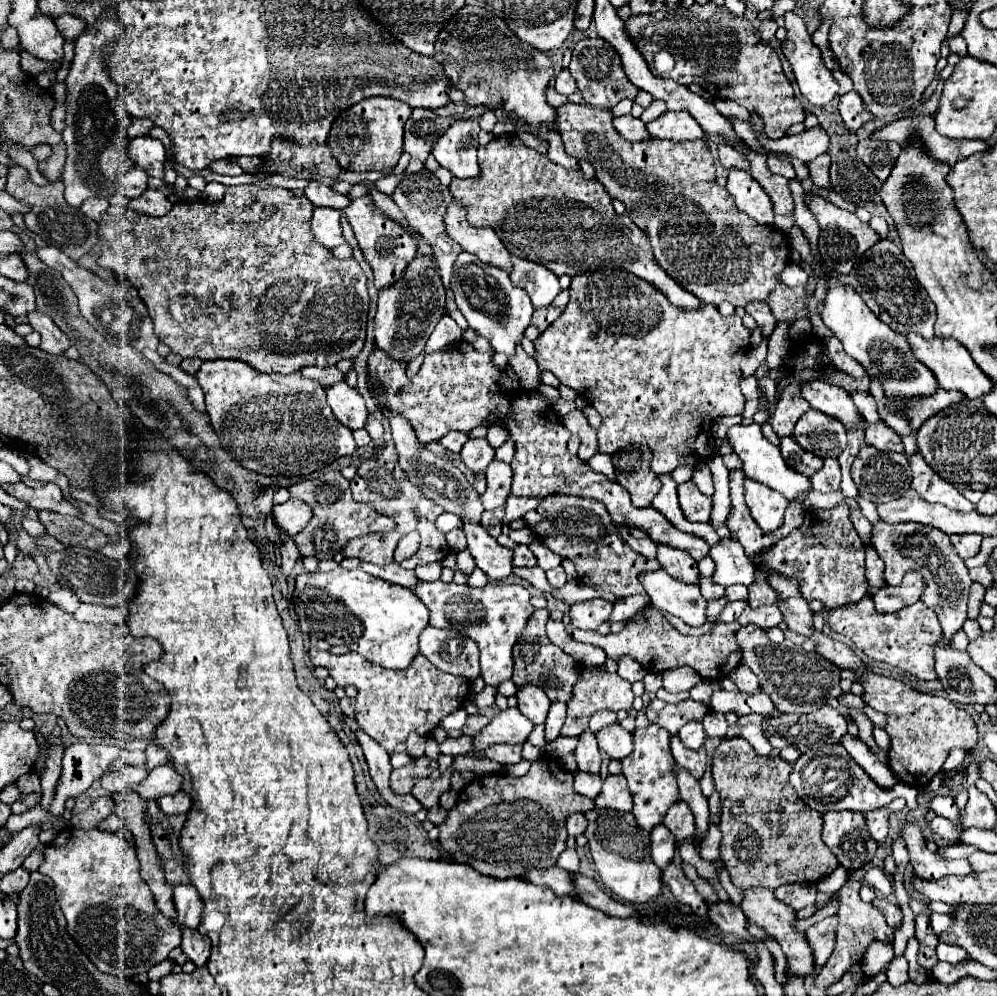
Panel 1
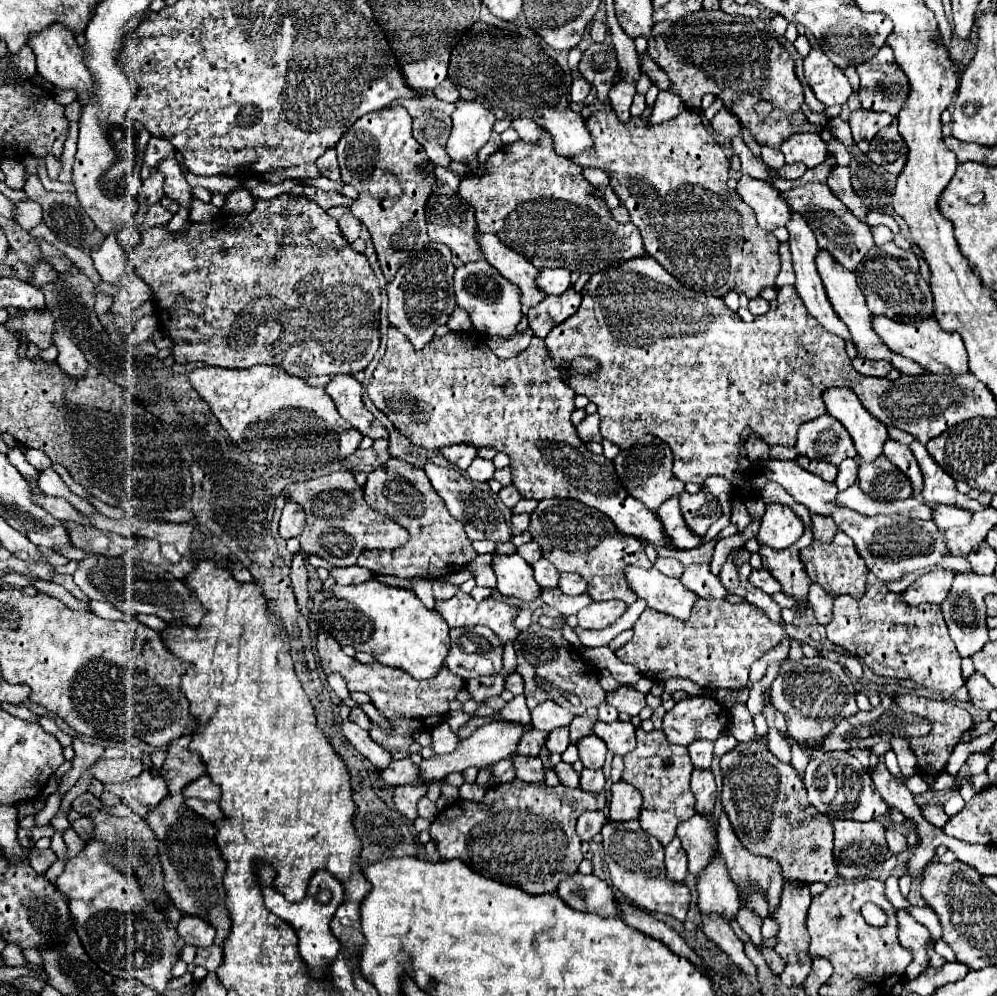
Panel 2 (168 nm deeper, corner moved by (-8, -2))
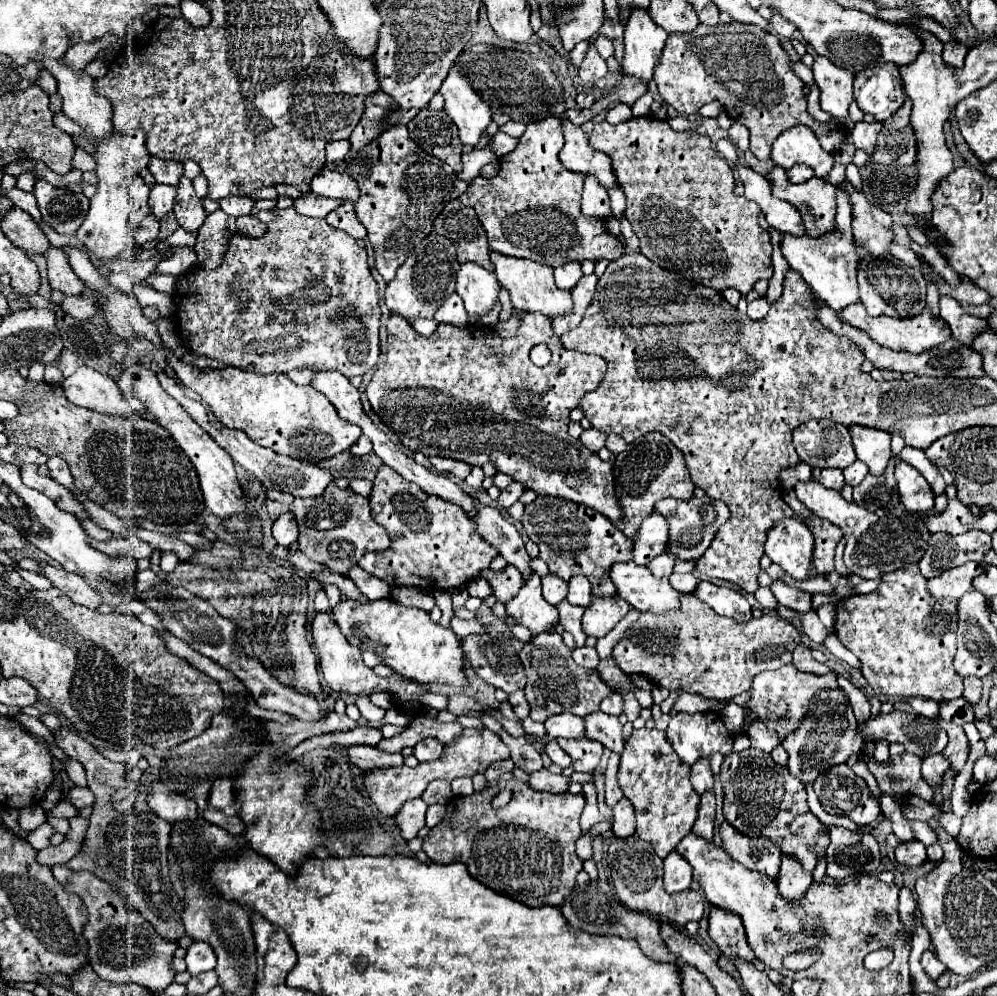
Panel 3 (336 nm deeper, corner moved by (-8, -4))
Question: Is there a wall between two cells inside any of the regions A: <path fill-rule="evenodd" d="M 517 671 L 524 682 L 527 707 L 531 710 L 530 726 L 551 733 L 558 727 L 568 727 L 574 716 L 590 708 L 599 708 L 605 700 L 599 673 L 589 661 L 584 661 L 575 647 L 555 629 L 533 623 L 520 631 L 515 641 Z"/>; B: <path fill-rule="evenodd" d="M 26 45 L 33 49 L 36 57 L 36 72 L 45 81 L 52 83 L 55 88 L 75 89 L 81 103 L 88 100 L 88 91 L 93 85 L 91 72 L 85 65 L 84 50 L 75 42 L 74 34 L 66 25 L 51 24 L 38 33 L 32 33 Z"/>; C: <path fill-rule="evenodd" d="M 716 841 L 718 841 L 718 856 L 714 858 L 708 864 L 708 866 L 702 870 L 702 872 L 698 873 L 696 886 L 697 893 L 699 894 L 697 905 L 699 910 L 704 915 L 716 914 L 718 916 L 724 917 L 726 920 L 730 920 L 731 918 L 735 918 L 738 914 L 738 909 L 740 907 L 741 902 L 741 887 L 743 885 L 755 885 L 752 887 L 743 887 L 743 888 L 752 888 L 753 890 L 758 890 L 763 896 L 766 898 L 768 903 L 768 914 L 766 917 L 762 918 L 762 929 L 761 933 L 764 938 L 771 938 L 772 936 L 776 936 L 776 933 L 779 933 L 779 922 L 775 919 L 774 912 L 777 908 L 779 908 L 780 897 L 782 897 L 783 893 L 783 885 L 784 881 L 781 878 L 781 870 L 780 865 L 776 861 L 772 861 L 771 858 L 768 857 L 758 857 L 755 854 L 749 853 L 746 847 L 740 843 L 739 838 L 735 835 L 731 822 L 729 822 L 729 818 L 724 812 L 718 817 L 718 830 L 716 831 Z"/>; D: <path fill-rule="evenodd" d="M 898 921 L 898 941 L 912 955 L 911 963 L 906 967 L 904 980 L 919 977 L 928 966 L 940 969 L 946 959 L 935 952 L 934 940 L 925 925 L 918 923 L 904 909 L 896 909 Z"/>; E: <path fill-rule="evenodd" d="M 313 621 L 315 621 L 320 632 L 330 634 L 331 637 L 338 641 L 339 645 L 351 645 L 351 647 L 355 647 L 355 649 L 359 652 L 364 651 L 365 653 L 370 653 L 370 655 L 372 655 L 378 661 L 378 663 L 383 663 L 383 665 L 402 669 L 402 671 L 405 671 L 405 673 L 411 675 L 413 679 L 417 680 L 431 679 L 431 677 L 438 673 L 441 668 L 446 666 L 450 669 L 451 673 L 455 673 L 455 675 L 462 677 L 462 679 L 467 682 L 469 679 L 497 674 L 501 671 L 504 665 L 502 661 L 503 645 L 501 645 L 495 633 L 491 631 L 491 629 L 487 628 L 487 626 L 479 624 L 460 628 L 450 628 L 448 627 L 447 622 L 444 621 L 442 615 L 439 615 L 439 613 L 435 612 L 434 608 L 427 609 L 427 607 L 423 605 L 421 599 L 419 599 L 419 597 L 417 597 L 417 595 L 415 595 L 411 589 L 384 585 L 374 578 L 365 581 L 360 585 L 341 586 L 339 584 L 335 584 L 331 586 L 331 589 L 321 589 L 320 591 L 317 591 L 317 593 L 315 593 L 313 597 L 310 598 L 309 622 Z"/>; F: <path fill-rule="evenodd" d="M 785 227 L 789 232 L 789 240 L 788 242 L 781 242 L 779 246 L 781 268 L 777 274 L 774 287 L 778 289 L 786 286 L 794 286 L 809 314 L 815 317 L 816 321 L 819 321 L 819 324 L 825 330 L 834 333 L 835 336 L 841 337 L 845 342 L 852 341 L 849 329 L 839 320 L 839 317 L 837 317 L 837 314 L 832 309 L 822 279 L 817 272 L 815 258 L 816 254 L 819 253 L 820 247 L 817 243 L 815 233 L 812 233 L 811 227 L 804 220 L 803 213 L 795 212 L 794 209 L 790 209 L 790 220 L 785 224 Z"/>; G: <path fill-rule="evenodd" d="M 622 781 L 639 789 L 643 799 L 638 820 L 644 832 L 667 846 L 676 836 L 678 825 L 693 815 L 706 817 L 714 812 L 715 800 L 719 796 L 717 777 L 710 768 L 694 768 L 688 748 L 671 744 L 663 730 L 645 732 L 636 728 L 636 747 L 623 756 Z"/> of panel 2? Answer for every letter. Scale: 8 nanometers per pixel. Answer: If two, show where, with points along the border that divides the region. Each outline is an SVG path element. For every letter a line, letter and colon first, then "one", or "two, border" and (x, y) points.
A: two, border (531, 710), (541, 701), (549, 699), (574, 715)
B: one
C: two, border (719, 852), (732, 882), (740, 889)
D: two, border (932, 938), (925, 947), (928, 965)
E: two, border (450, 628), (448, 631), (449, 647), (443, 660), (444, 665)
F: two, border (788, 242), (795, 274), (794, 285)
G: two, border (693, 767), (690, 772), (689, 787), (695, 799), (696, 813)

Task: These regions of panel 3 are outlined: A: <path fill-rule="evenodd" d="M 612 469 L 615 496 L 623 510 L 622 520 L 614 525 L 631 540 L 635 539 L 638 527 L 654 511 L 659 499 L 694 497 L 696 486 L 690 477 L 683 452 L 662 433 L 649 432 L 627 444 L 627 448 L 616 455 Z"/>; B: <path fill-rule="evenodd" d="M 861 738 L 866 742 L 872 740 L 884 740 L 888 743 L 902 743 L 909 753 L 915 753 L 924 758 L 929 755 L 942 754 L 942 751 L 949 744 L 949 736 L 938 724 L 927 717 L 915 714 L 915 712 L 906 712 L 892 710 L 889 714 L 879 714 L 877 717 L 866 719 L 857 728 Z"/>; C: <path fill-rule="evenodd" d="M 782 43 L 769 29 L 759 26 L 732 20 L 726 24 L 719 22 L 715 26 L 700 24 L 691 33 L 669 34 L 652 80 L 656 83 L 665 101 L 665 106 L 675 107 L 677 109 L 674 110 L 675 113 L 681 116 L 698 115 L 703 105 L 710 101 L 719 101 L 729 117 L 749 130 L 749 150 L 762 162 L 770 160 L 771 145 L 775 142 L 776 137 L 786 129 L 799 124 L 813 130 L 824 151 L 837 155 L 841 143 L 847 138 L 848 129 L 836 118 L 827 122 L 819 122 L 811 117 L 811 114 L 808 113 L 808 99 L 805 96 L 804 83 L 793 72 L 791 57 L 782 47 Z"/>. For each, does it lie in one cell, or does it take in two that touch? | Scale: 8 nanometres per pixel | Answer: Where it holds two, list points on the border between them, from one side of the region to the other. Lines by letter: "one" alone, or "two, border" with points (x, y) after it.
A: one
B: one
C: one

